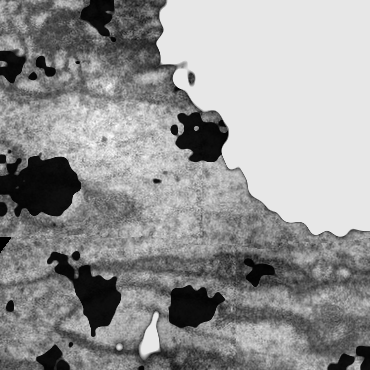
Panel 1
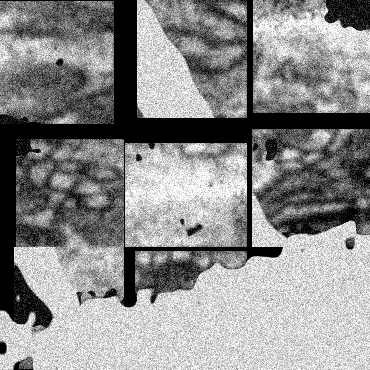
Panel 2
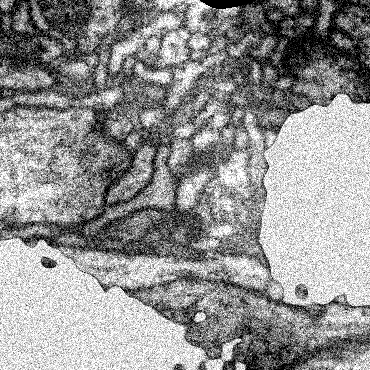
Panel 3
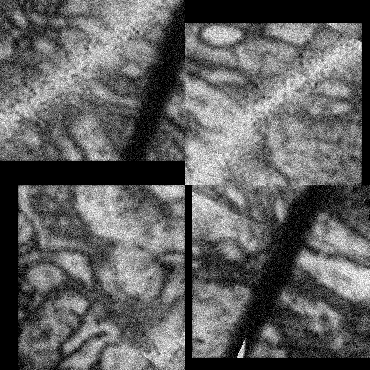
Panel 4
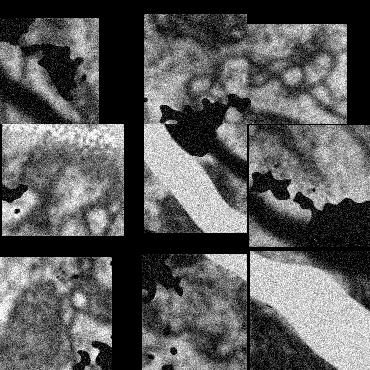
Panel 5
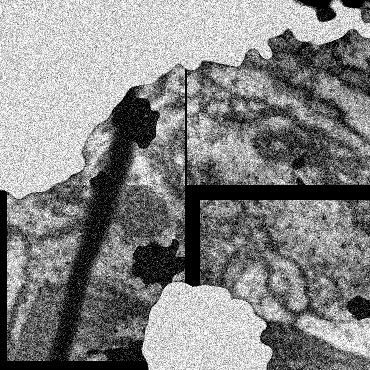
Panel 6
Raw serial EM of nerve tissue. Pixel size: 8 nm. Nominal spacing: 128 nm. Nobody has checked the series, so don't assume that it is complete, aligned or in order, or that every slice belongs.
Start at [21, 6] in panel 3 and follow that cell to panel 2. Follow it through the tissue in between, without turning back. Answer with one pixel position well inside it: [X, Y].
[288, 154]

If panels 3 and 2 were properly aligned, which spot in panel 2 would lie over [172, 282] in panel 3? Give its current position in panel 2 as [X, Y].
[238, 19]

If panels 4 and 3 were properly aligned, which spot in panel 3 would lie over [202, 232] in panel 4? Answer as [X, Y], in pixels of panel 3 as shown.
[149, 235]

